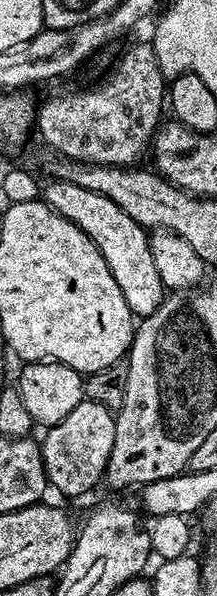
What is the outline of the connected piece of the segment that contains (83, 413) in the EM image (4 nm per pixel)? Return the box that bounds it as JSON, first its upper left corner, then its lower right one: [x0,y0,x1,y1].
[40,399,117,495]

